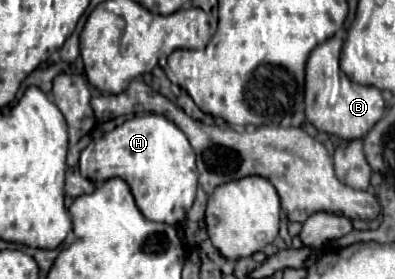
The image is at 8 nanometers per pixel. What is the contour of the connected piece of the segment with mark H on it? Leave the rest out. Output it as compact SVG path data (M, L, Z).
M138 114L99 139L82 151L78 164L81 175L95 183L122 178L128 182L136 206L148 220L172 226L180 224L196 198L198 186L196 156L184 132L166 116Z

